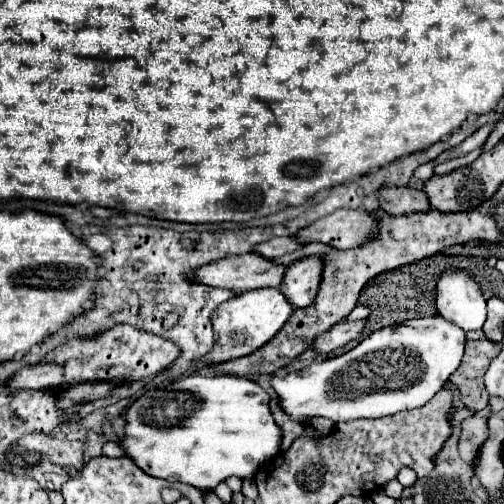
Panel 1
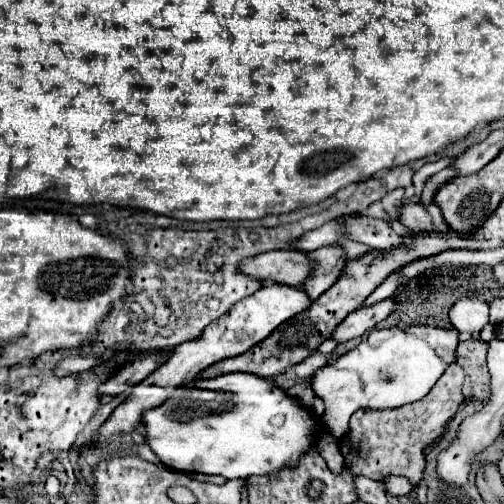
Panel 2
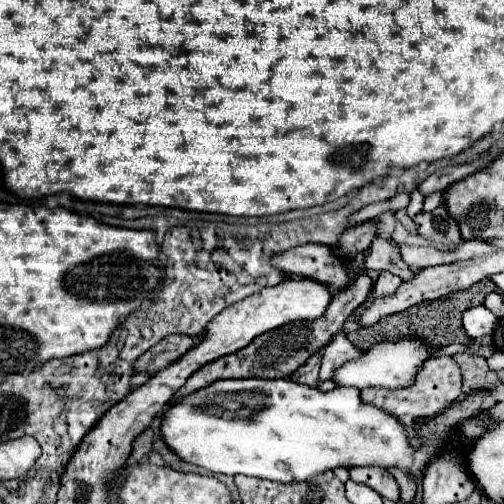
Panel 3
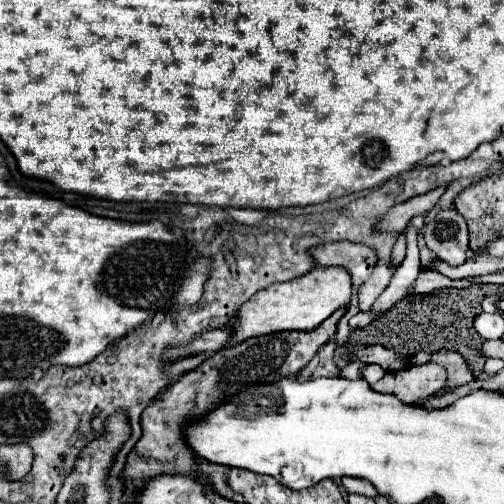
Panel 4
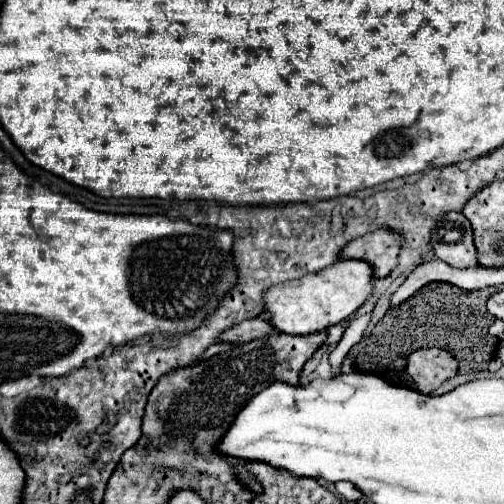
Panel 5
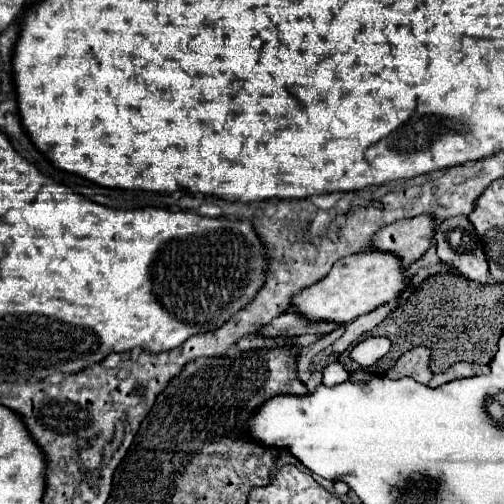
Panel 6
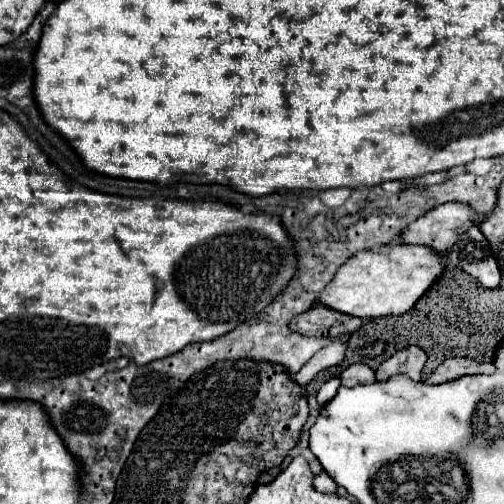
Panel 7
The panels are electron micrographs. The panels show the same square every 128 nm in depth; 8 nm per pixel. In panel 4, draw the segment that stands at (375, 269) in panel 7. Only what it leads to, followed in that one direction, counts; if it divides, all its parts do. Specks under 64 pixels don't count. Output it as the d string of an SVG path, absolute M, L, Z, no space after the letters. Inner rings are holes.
M314 266L300 278L282 284L270 284L256 292L232 318L230 344L244 342L252 336L264 336L280 330L312 330L320 326L334 310L350 304L350 276L344 268Z

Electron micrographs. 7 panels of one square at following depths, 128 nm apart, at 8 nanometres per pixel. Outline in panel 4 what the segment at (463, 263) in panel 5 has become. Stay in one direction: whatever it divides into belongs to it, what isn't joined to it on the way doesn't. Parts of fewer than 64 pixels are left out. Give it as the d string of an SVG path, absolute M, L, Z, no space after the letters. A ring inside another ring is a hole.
M440 210L434 220L422 228L422 236L428 248L450 266L466 262L468 228L456 210Z

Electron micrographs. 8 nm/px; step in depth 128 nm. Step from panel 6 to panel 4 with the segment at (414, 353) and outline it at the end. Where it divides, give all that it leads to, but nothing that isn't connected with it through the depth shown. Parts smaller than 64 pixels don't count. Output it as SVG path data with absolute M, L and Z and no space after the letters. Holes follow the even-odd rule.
M450 350L434 352L432 360L438 360L438 364L444 364L444 368L448 370L448 384L446 384L448 390L474 380L474 370L458 352L450 352Z

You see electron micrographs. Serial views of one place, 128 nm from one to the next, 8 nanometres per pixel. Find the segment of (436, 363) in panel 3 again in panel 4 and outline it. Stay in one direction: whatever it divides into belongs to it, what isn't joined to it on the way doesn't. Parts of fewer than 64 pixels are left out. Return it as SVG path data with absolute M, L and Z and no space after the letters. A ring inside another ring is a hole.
M436 362L388 372L386 376L370 388L382 394L394 394L402 404L422 404L426 398L444 392L448 380L444 366Z

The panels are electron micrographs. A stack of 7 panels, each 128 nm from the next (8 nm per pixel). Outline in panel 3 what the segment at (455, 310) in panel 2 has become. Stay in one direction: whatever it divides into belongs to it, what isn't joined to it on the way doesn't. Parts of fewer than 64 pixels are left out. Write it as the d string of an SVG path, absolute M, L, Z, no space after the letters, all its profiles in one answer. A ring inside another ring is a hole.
M474 306L462 312L462 326L470 338L492 334L498 318L486 306Z

